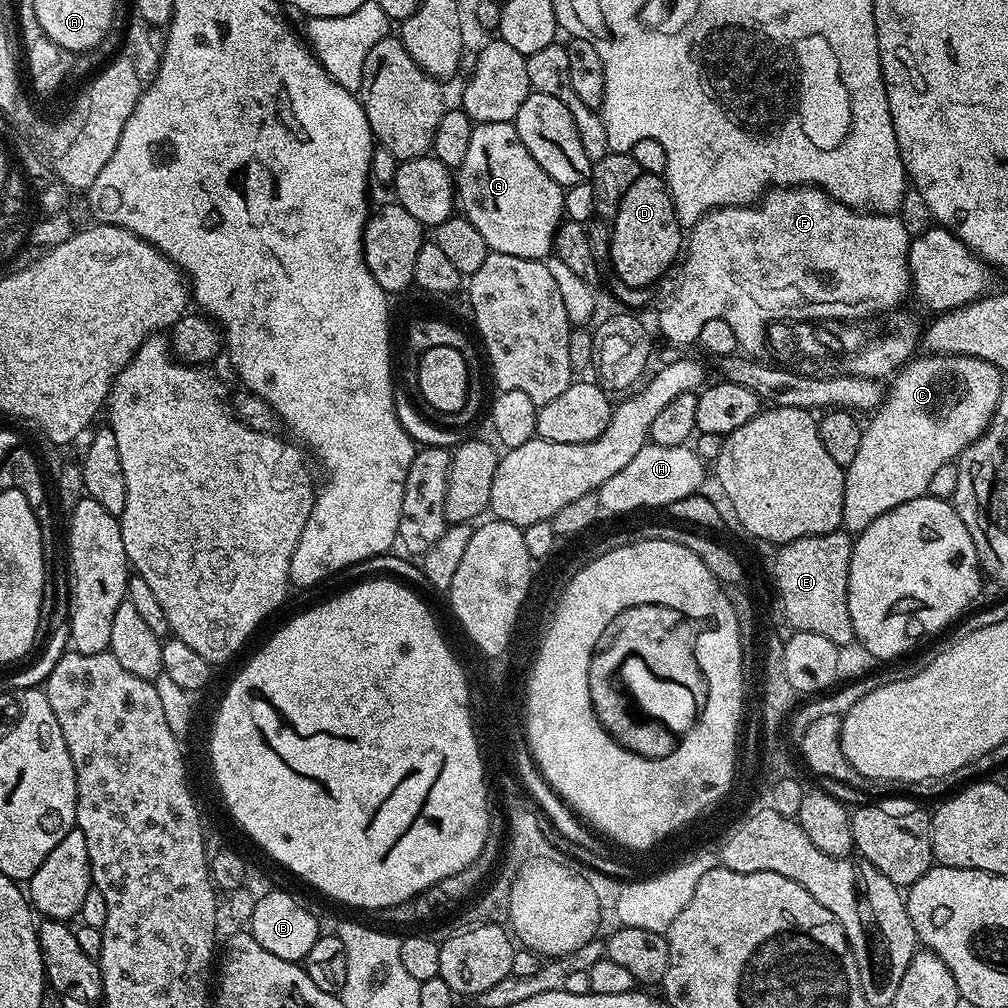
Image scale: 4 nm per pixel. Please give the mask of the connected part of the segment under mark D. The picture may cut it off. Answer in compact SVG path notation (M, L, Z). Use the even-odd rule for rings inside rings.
M640 175L623 194L620 204L614 209L614 215L616 221L612 224L612 245L608 252L612 255L615 279L627 288L644 290L672 263L675 265L682 252L682 221L676 216L676 207L665 177Z

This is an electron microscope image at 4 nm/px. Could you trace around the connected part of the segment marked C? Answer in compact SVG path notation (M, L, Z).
M920 354L909 360L891 377L884 400L871 413L872 421L863 425L858 454L844 474L843 527L849 533L859 534L874 518L925 495L935 472L959 458L988 428L1005 386L1006 380L1000 369L982 358Z

